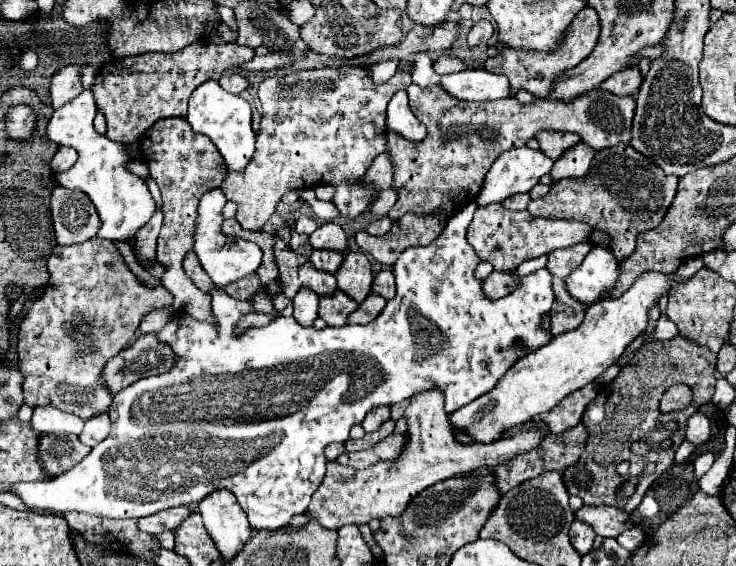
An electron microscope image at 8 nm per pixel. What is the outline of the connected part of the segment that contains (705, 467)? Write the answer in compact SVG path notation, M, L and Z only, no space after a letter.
M703 453L701 457L695 459L693 465L695 465L695 475L697 475L697 479L701 479L701 477L711 469L713 461L715 461L715 455L713 455L713 453Z

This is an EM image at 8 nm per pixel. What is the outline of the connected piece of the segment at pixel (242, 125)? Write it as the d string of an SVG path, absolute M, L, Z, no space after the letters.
M209 79L191 93L187 121L191 125L209 125L209 137L223 155L229 169L241 171L253 157L255 133L251 129L251 107L243 97L221 89L221 85L215 79Z

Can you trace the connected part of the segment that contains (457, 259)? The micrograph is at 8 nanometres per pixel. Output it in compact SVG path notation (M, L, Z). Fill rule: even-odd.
M527 145L519 147L519 149L503 151L494 161L493 167L489 169L489 173L485 175L485 181L483 181L483 187L481 187L481 193L477 195L477 199L471 201L471 203L467 203L457 215L453 215L447 221L447 225L441 231L441 235L433 243L429 243L429 247L407 247L401 253L401 259L397 259L397 263L393 265L393 273L395 273L395 279L397 279L397 295L391 301L387 301L385 309L381 311L381 315L373 323L367 323L367 325L345 325L345 327L339 327L339 329L337 327L315 329L315 327L301 327L293 317L279 317L279 319L271 321L269 325L247 327L241 335L237 335L235 333L235 323L239 323L241 315L249 315L251 311L255 311L253 309L253 299L237 301L237 299L229 297L227 293L223 293L221 289L211 291L211 295L213 295L213 301L211 301L213 303L213 315L217 319L217 329L219 331L215 333L213 325L203 323L203 321L195 321L193 317L189 317L183 311L175 313L175 317L161 329L161 341L165 341L165 343L171 345L171 349L179 357L179 363L171 371L167 371L167 373L139 379L137 383L133 383L133 385L129 385L129 387L125 387L125 389L119 391L119 395L113 399L113 405L109 409L111 431L109 431L107 439L103 439L101 443L97 443L91 449L91 453L79 465L75 465L73 469L69 469L69 471L65 471L65 473L61 473L61 475L57 475L53 479L33 481L33 483L17 483L17 487L13 487L11 493L17 495L17 497L21 497L27 507L39 509L39 511L57 511L61 515L65 515L69 511L81 511L81 513L99 515L99 517L111 517L111 519L129 519L129 517L141 519L141 517L159 513L163 509L175 507L175 505L197 503L207 493L225 487L225 489L229 489L229 491L235 493L235 497L237 497L241 509L247 513L249 525L253 529L279 529L279 527L287 525L297 513L303 513L309 507L313 493L317 491L317 487L321 485L321 481L325 477L325 461L327 461L325 455L323 455L325 445L329 445L333 441L345 443L349 439L349 429L355 423L361 423L363 417L373 407L401 403L405 399L411 399L419 391L427 391L427 389L439 387L445 393L445 411L449 411L449 415L451 415L453 411L457 411L465 403L471 403L473 399L477 399L477 397L485 395L487 391L491 391L495 387L495 383L505 375L505 371L517 359L523 357L521 351L513 349L515 341L525 341L527 351L537 351L539 347L543 347L545 343L549 343L551 333L545 331L545 329L541 329L539 323L541 323L541 315L549 313L551 303L553 303L551 273L547 269L539 269L539 271L523 277L519 281L517 289L511 295L507 295L503 299L489 299L483 293L481 281L475 277L475 267L480 263L480 259L477 253L473 253L473 247L467 241L467 227L469 227L469 223L471 223L471 219L473 219L473 215L475 215L475 211L477 211L479 205L501 203L503 199L507 199L507 197L511 197L515 193L527 193L531 187L535 187L539 183L539 179L545 173L551 171L551 165L553 165L553 161L547 155L543 155L541 151L529 149Z

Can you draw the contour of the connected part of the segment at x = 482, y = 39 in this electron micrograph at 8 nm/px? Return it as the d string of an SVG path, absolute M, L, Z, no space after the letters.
M483 19L471 27L467 43L469 43L469 47L485 47L489 43L491 35L493 35L493 27L489 21Z

